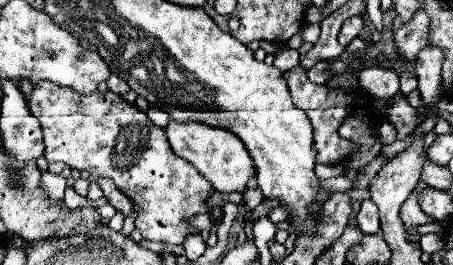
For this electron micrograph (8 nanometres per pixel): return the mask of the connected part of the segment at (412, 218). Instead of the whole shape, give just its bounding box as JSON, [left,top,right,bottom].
[399,182,435,242]

